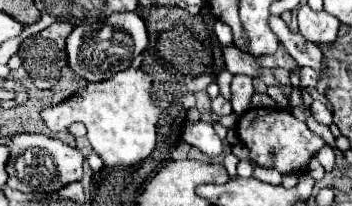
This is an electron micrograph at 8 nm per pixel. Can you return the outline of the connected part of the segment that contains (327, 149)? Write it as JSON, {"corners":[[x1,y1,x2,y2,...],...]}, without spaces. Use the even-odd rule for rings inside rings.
{"corners":[[324,145,324,147,316,153,316,157,318,157,318,161,324,165,326,171,334,169,334,151,332,151,330,145]]}

